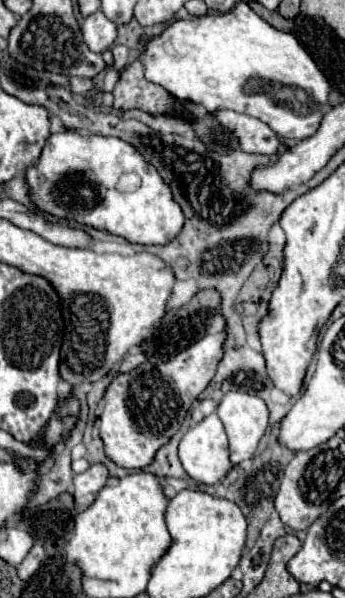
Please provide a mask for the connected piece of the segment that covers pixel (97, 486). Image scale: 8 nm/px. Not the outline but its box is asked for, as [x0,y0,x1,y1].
[72,464,108,508]

